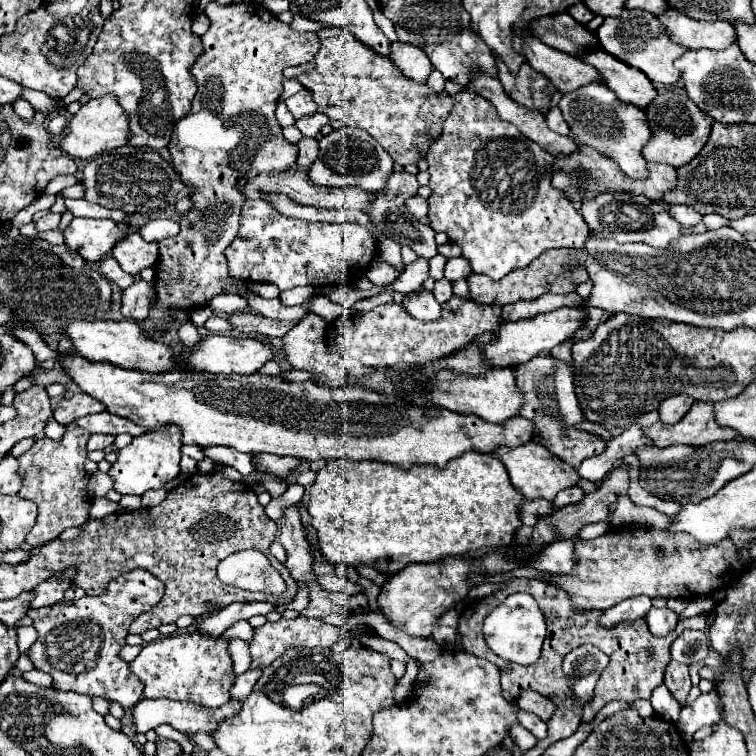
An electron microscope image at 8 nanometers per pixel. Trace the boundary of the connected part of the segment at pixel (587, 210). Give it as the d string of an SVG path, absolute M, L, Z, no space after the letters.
M600 193L598 197L582 203L580 215L596 235L616 239L618 243L648 243L656 249L666 249L668 243L680 237L682 231L682 225L674 221L668 211L654 213L654 203L644 195L634 197L626 193Z

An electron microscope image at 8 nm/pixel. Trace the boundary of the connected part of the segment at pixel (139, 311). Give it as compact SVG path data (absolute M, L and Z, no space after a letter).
M134 281L122 295L122 315L134 321L144 321L148 317L150 305L154 301L154 285L146 281Z

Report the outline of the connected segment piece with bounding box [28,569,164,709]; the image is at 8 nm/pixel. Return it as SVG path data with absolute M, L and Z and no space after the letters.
M146 569L122 573L108 585L106 593L98 597L86 595L76 601L30 609L28 615L38 631L38 641L28 649L28 657L36 669L52 675L54 689L76 691L90 697L98 695L130 709L142 699L142 683L130 665L120 659L120 649L126 645L130 623L158 605L164 595L164 585Z

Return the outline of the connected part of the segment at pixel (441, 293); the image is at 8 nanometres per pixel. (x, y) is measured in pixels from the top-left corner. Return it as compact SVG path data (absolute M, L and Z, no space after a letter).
M448 279L436 281L432 293L434 293L434 297L436 297L438 303L446 303L446 301L452 297L452 285L450 285L450 281L448 281Z

